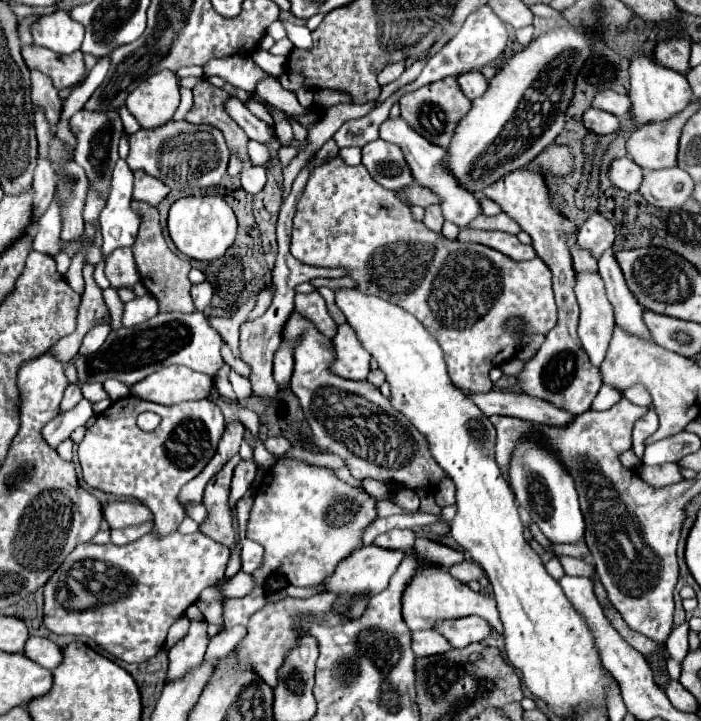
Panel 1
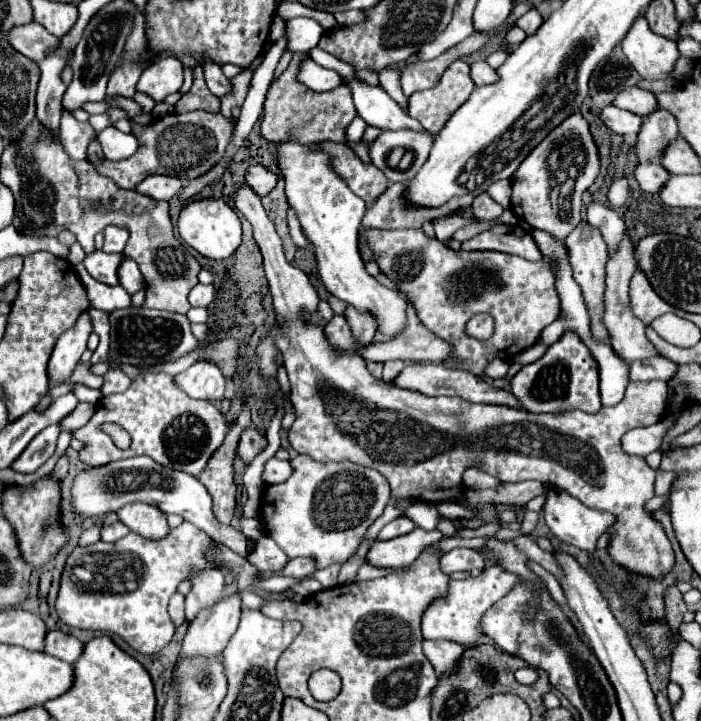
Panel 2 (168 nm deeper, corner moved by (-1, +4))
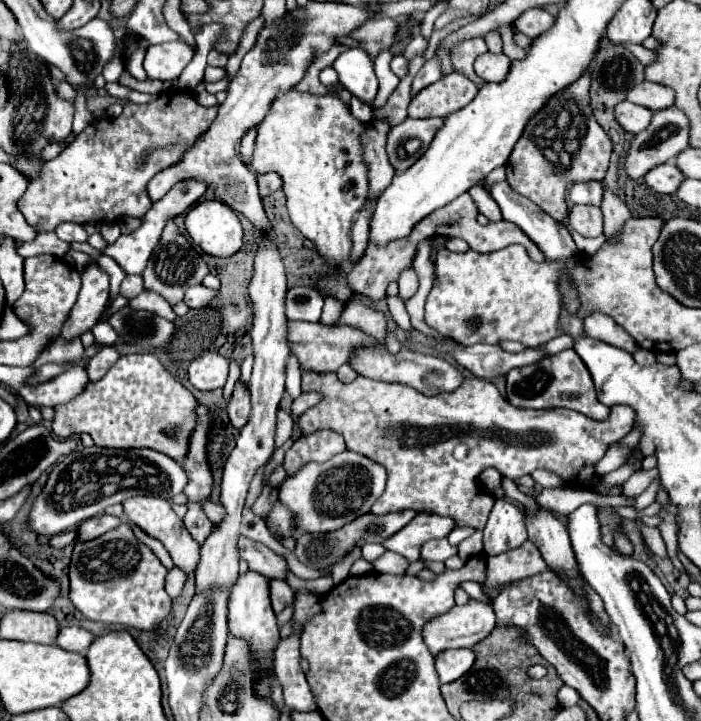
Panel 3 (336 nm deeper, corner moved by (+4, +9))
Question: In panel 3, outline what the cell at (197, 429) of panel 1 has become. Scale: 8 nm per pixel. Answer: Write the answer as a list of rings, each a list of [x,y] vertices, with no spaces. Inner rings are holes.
[[[130,353],[122,355],[100,381],[86,383],[84,391],[78,393],[72,401],[56,405],[52,431],[62,439],[76,433],[88,433],[98,447],[122,447],[122,449],[148,447],[182,463],[188,449],[188,437],[196,425],[196,415],[194,415],[196,407],[198,403],[194,395],[180,381],[176,381],[172,373],[164,365],[160,365],[160,361],[154,355]]]

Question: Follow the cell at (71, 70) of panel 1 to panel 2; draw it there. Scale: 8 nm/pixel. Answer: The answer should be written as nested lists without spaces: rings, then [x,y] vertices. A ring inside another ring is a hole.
[[[37,22],[13,28],[9,34],[9,40],[17,52],[21,52],[23,56],[27,56],[33,62],[41,62],[51,52],[55,52],[55,48],[59,48],[59,38],[51,36]]]

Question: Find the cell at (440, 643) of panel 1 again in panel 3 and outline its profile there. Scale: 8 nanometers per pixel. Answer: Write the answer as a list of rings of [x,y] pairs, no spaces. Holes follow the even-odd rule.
[[[448,649],[436,655],[436,669],[440,675],[440,683],[452,683],[460,679],[474,665],[472,649]]]

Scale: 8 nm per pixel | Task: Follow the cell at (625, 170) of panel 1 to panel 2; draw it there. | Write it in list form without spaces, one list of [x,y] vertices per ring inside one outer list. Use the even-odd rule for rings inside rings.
[[[651,162],[651,164],[637,164],[633,176],[639,182],[641,190],[653,194],[653,192],[661,190],[661,186],[665,184],[665,180],[669,178],[669,172],[661,164]]]

